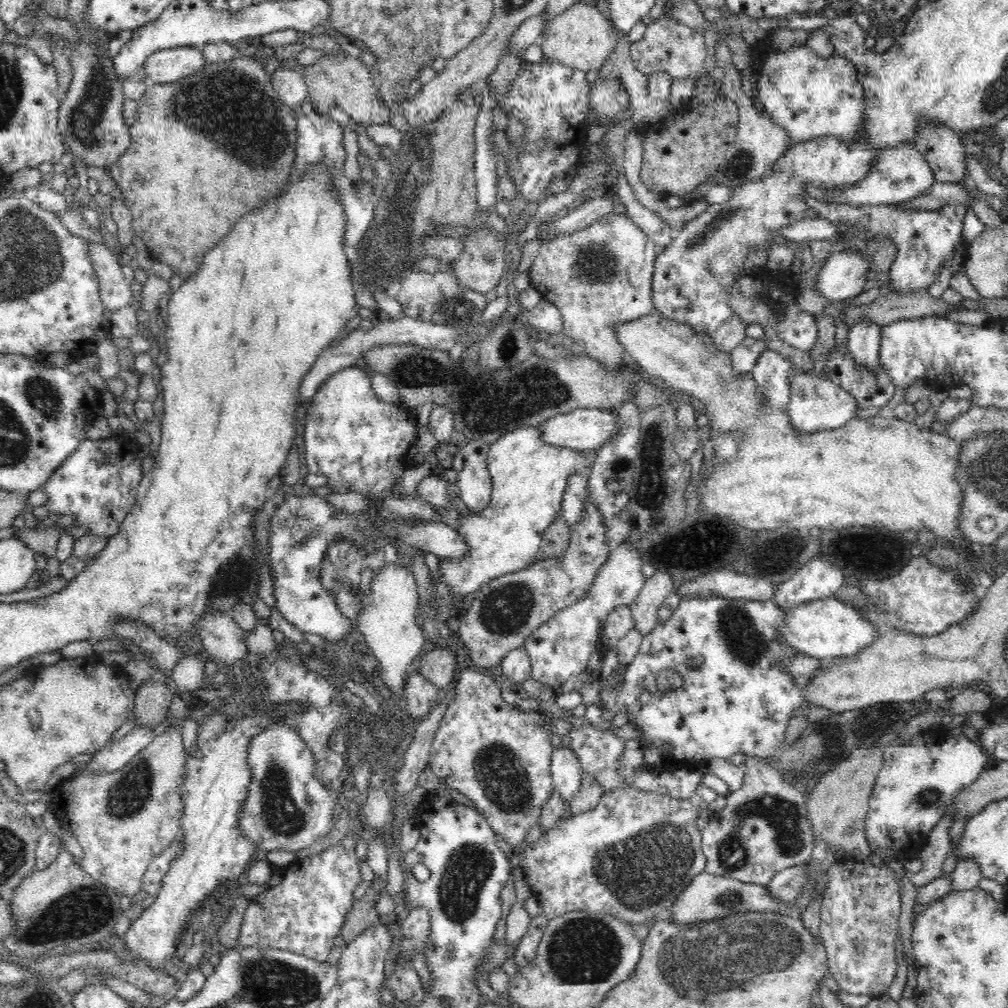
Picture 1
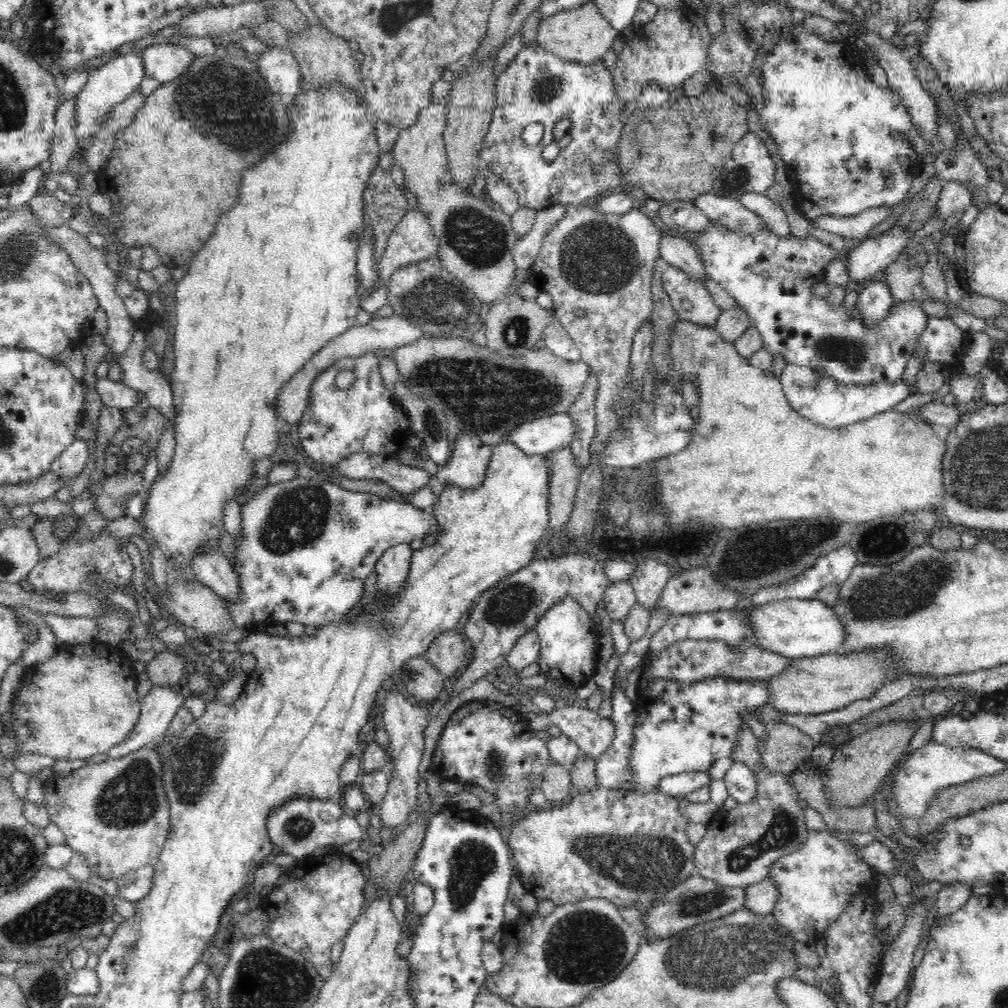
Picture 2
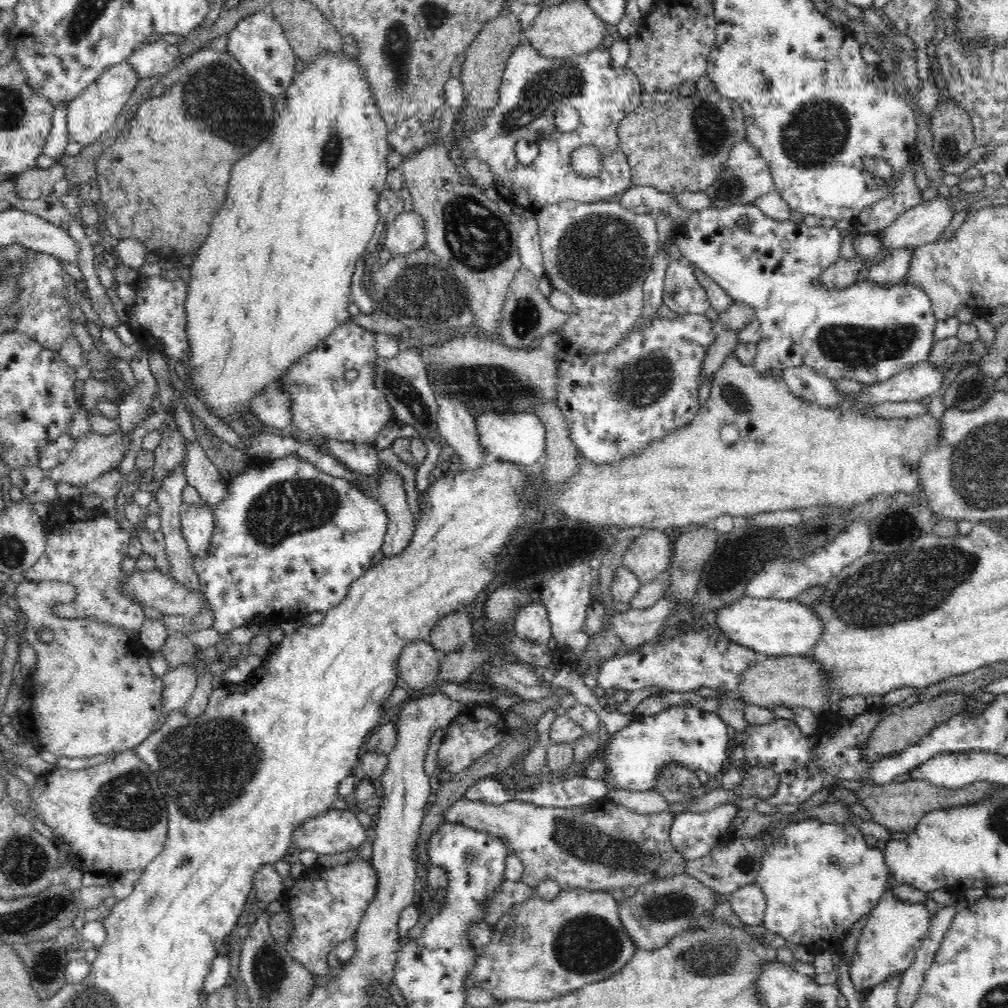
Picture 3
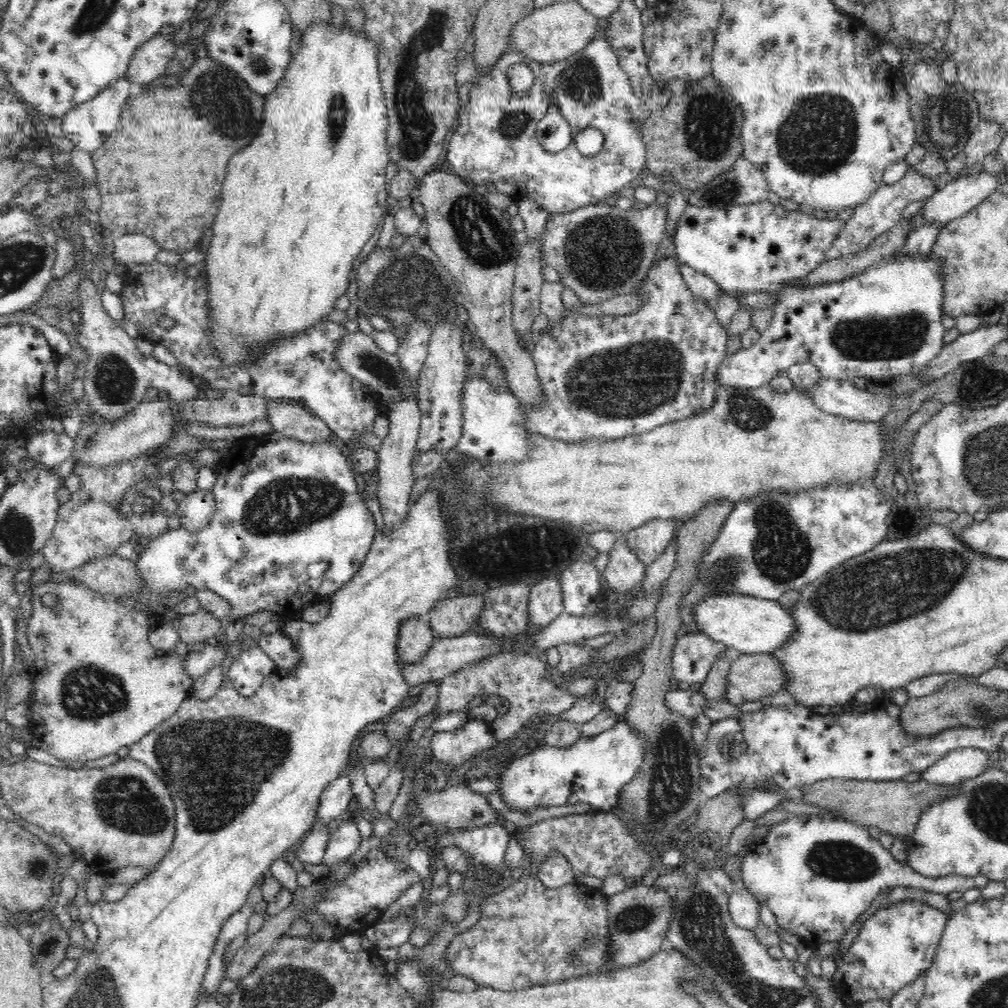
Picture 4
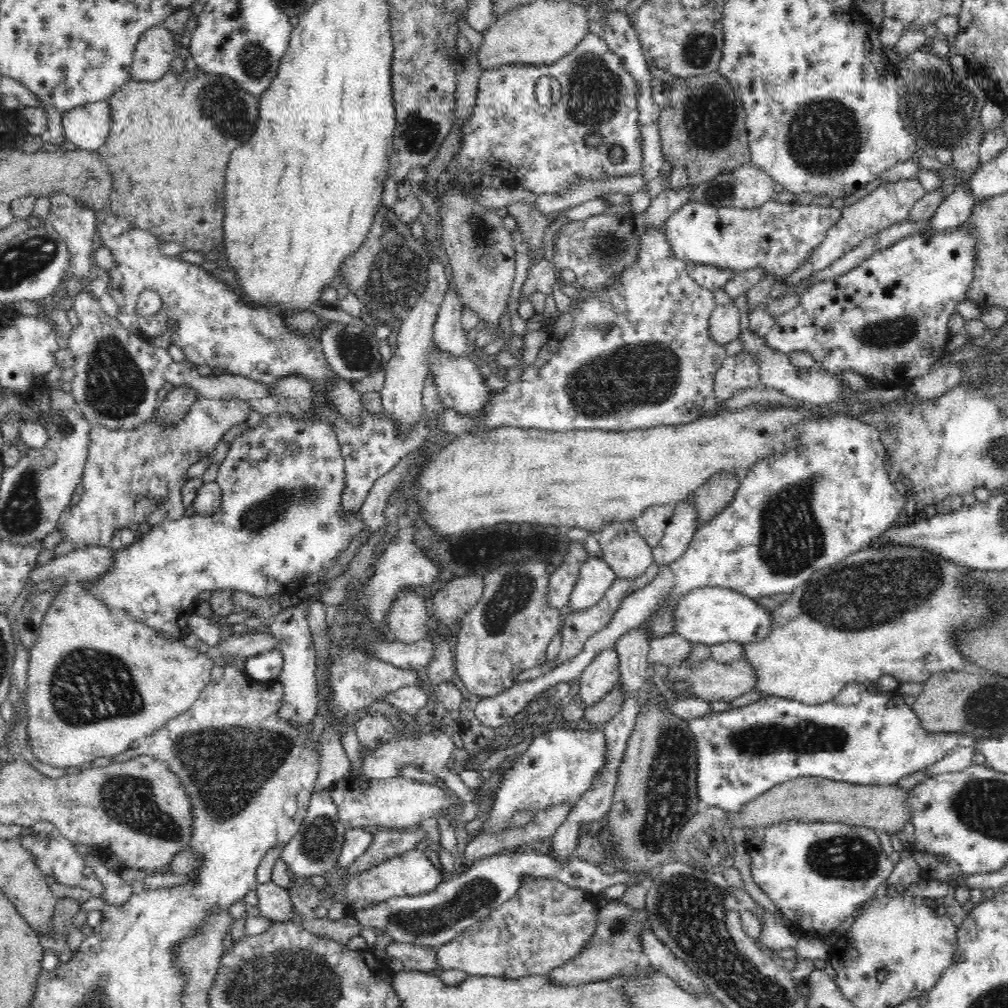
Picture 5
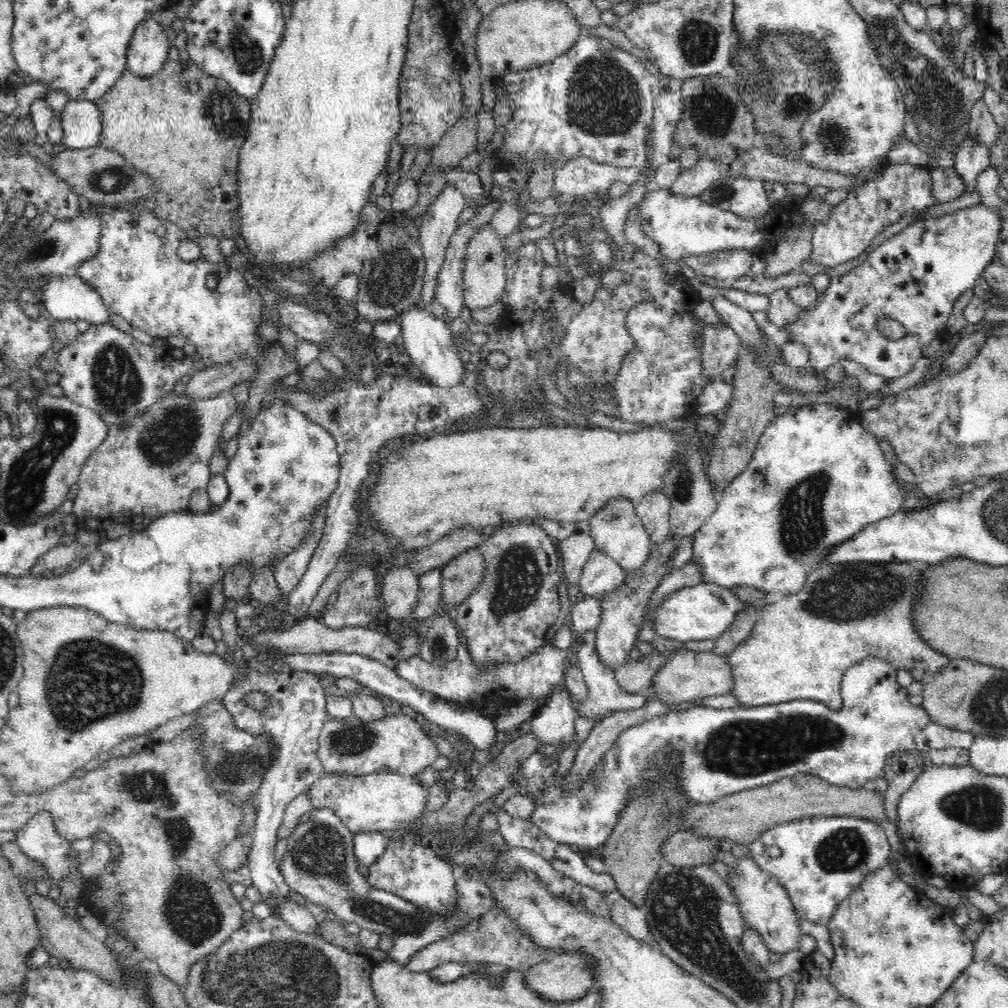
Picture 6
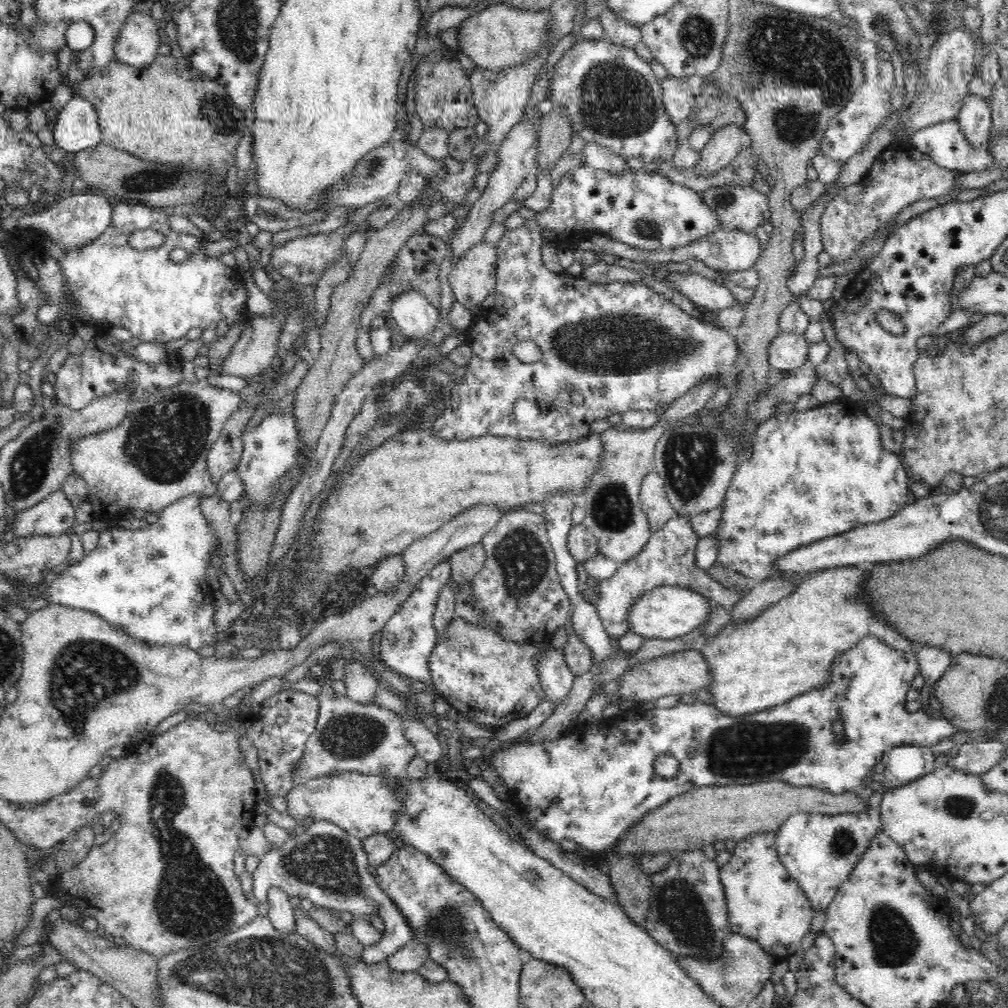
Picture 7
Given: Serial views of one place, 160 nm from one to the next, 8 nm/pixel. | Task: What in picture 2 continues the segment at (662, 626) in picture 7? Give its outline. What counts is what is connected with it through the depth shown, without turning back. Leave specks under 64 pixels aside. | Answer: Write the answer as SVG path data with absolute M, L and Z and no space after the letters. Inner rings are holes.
M815 598L784 599L757 605L751 612L751 619L760 648L792 659L807 659L841 652L847 639L846 627L838 618L835 607Z

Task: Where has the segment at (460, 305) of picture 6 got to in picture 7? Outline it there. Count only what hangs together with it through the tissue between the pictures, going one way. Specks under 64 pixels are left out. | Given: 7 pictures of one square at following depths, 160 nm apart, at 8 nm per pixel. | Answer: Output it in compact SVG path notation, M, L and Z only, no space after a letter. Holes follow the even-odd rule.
M518 123L506 135L502 146L496 154L499 155L499 161L495 171L489 174L489 183L481 192L481 196L473 205L468 205L469 214L464 223L462 223L452 234L448 240L450 251L450 264L452 268L457 265L460 259L472 248L476 243L484 241L484 233L488 227L494 223L494 214L498 212L510 199L514 199L514 195L528 174L534 173L536 165L536 146L538 146L538 128L529 123Z

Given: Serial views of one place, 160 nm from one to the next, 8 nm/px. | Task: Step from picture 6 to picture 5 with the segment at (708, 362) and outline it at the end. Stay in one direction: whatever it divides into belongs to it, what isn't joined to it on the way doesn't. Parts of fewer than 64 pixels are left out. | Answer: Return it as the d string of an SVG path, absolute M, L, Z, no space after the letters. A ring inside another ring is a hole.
M732 301L717 305L709 320L712 338L722 345L738 338L740 332L740 312L734 304L735 302Z

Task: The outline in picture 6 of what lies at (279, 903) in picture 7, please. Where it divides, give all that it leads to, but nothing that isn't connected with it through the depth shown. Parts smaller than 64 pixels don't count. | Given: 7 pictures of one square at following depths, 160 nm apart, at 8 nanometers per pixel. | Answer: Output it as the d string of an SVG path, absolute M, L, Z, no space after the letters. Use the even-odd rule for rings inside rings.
M278 671L275 673L263 674L258 672L249 672L249 678L238 679L236 674L236 684L232 684L231 688L223 697L223 703L233 716L234 722L238 728L242 730L249 730L253 734L262 734L267 732L271 734L273 740L274 758L271 762L271 767L264 775L262 786L258 789L257 801L257 817L255 818L255 826L251 835L253 845L248 853L249 870L251 871L251 879L253 880L253 887L255 887L270 907L272 907L279 899L289 896L289 887L286 884L284 875L276 865L275 846L277 845L278 829L282 826L282 820L285 815L286 807L302 793L309 790L309 788L325 774L322 766L322 761L319 759L319 734L326 722L326 697L322 684L320 684L319 677L314 672L304 671ZM253 691L262 691L270 695L268 708L263 713L254 711L252 707L246 707L242 703L244 696Z

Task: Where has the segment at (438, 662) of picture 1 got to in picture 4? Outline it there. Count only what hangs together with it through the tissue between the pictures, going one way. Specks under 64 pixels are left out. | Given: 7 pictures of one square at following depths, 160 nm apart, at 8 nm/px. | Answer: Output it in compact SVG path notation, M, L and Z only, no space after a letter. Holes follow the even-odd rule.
M455 595L438 601L431 608L427 621L438 637L457 637L477 628L486 597Z

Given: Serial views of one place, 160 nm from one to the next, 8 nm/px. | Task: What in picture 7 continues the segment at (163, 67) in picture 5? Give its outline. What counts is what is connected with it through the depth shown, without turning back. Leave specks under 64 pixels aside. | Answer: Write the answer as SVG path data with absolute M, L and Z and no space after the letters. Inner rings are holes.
M134 12L128 16L115 44L117 62L134 68L150 68L158 56L164 34L148 14Z

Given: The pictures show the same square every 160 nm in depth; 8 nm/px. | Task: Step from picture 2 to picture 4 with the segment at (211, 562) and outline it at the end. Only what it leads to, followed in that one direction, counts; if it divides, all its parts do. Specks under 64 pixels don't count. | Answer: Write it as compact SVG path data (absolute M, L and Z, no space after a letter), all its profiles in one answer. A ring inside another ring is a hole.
M195 491L186 496L180 496L179 505L175 510L173 525L184 527L192 533L208 526L215 511L214 494Z

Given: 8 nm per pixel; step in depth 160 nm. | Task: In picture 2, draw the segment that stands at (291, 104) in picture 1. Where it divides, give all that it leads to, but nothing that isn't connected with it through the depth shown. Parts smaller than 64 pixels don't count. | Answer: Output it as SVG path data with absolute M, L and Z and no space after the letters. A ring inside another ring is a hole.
M269 48L254 57L258 61L260 74L264 76L270 90L294 99L302 92L303 76L296 57L288 48Z

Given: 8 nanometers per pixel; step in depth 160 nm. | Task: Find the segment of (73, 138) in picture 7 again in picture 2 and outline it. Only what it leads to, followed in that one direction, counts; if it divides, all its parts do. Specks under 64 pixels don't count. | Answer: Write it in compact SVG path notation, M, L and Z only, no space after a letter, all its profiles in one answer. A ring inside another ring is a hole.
M144 48L123 49L118 56L113 57L110 62L106 62L91 73L88 83L76 96L76 134L78 138L90 138L94 132L98 132L106 114L111 113L118 102L126 100L140 86L145 75L143 50Z

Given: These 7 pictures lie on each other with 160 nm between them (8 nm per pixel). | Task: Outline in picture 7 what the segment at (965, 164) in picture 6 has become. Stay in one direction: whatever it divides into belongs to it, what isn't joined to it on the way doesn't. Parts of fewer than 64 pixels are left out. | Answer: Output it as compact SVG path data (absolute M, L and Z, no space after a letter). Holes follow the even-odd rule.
M968 94L965 98L956 121L970 147L986 150L990 148L991 114L991 106L982 97Z

